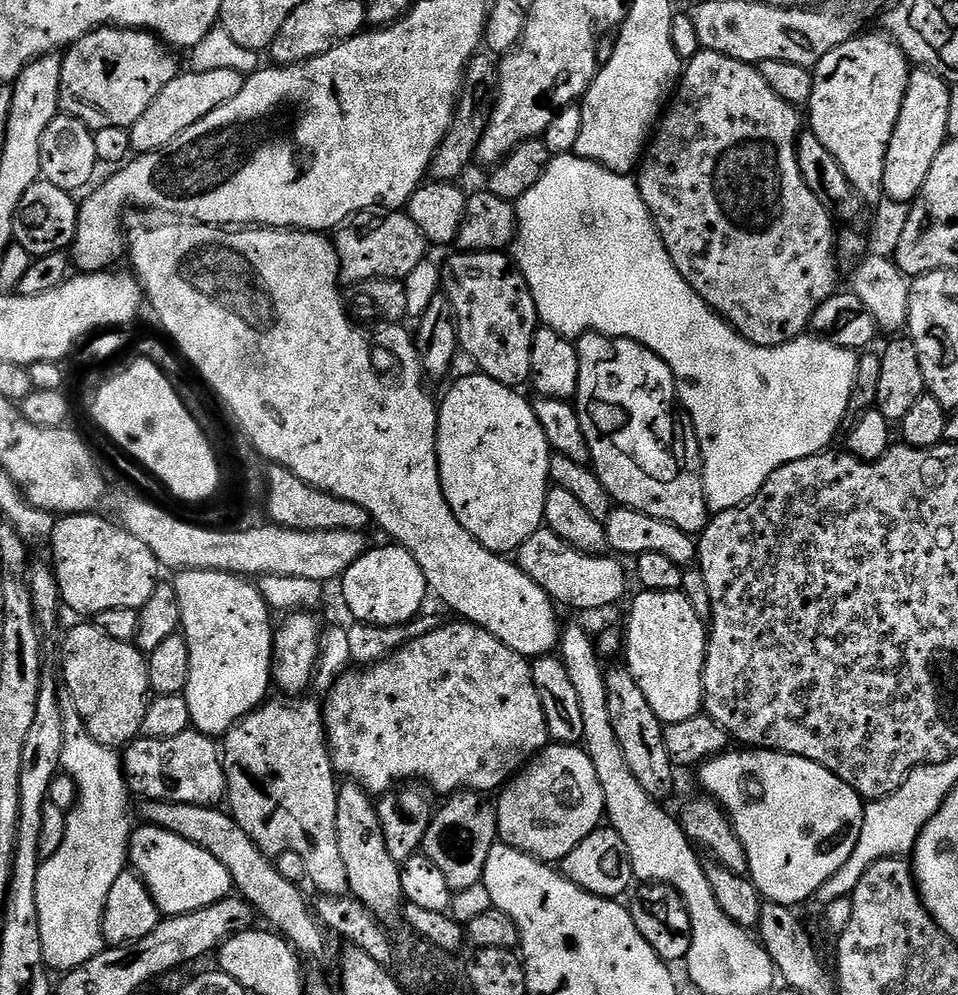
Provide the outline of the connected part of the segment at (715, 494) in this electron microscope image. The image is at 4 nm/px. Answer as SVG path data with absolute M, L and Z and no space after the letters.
M575 154L552 156L548 161L546 174L542 174L542 178L538 178L538 186L530 186L530 190L526 190L524 197L515 201L514 207L518 223L510 252L514 257L515 267L524 277L526 286L534 298L537 321L543 327L569 338L579 338L588 332L595 332L609 338L633 340L641 344L643 348L649 348L654 355L662 358L662 362L666 362L666 366L670 366L676 379L679 407L683 411L684 408L688 411L688 416L692 419L691 431L695 432L698 438L700 457L704 467L704 497L708 499L708 507L713 513L725 512L731 508L738 508L741 504L747 504L749 500L756 497L758 490L762 490L762 486L770 478L770 474L774 474L774 470L778 470L790 462L798 462L807 456L817 456L831 445L828 443L835 438L836 431L839 430L844 416L849 415L848 403L850 402L850 390L854 390L857 353L834 346L811 334L799 336L796 340L777 348L759 348L758 345L742 338L736 329L728 325L684 281L682 274L678 274L670 254L665 250L664 243L660 240L660 235L656 233L656 225L652 223L652 215L648 212L646 202L642 202L640 185L631 175L619 176L617 172L606 170L601 164L584 160Z

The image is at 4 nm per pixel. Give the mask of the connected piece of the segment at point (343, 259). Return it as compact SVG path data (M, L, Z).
M392 210L377 222L373 228L364 228L359 232L353 226L344 226L335 233L334 249L339 261L339 275L348 280L399 280L403 282L426 258L426 241L407 211Z

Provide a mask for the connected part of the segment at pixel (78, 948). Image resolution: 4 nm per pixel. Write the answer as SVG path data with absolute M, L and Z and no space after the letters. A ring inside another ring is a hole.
M64 694L60 698L62 710L62 730L64 731L64 749L60 755L60 766L63 775L68 776L76 784L79 799L75 807L67 813L66 838L62 838L62 846L58 846L58 854L43 861L38 870L38 926L42 938L42 954L49 969L67 974L90 962L106 945L102 918L106 906L106 894L110 894L110 886L118 879L118 874L126 870L129 863L128 842L134 831L134 823L128 817L128 796L130 789L124 778L124 767L119 755L113 749L102 746L86 730L78 710L72 705L72 697Z

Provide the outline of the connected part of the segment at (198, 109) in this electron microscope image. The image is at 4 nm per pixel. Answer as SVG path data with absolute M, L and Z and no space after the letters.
M191 70L181 71L173 80L166 82L162 94L150 102L146 114L134 122L130 130L130 148L133 153L143 154L145 152L157 152L165 148L174 138L178 138L190 126L202 122L206 114L218 110L230 98L238 98L242 94L245 73L238 70L206 70L205 72L193 72Z

